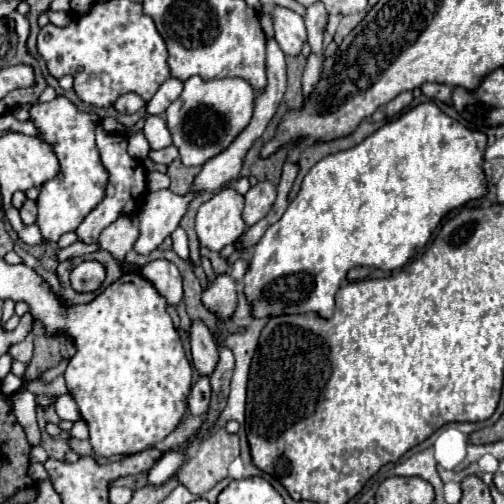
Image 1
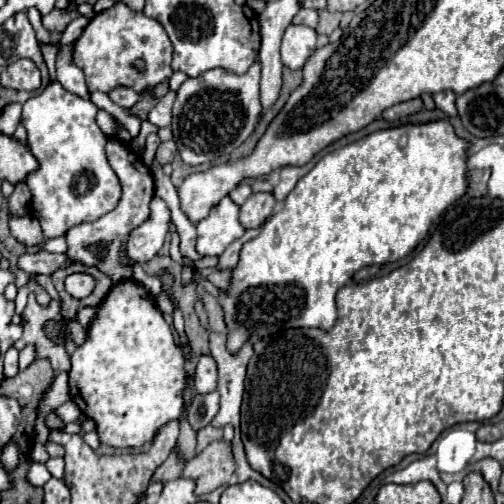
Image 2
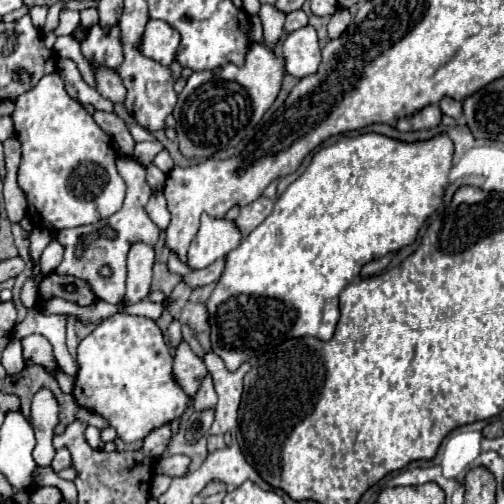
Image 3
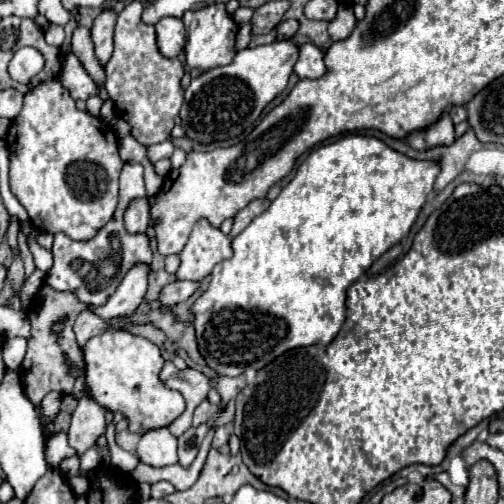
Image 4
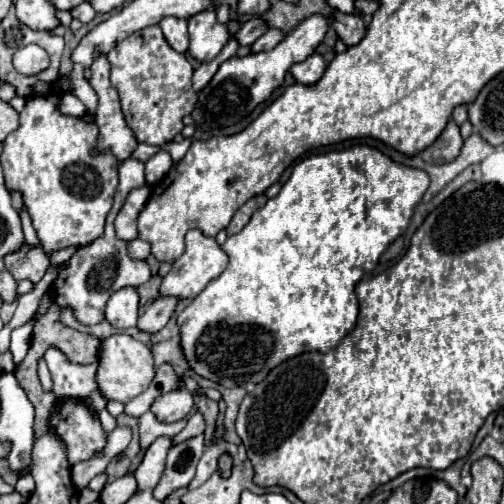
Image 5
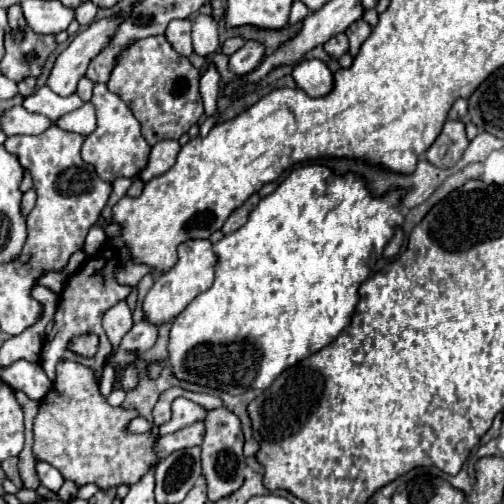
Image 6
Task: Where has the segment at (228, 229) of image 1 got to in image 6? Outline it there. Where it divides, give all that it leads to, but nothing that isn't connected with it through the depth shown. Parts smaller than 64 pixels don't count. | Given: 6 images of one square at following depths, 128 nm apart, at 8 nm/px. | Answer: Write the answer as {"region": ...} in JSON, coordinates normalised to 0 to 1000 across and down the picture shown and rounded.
{"region":[[[377,476],[353,488],[353,520],[341,528],[337,540],[317,544],[286,591],[282,615],[286,615],[286,635],[310,647],[321,647],[337,635],[345,635],[393,583],[413,575],[425,556],[425,524],[429,524],[429,504],[421,500],[421,484],[413,476]]]}

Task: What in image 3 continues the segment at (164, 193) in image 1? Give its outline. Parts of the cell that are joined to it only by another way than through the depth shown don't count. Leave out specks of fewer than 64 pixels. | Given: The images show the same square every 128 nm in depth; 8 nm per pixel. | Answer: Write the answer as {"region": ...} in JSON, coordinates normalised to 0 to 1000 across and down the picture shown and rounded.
{"region":[[[266,484],[254,500],[254,548],[246,603],[270,603],[286,595],[298,579],[306,524],[306,492],[294,484]]]}

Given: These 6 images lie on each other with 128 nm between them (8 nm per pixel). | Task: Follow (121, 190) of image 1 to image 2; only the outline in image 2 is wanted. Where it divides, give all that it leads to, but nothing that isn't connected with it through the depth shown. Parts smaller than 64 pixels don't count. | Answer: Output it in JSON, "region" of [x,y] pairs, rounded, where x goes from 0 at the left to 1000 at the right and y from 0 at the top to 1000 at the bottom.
{"region":[[[230,274],[214,278],[210,306],[214,306],[214,321],[222,337],[238,353],[242,393],[222,421],[214,421],[210,429],[202,429],[190,440],[163,440],[155,448],[143,448],[127,464],[127,472],[135,480],[135,496],[131,496],[135,520],[190,528],[202,544],[210,544],[222,556],[222,567],[226,567],[242,556],[266,552],[262,524],[254,520],[254,508],[250,508],[250,480],[254,480],[258,460],[274,452],[282,440],[290,440],[298,429],[298,397],[306,389],[306,353],[298,345],[298,333],[282,325],[282,313],[262,294],[250,294],[246,286],[238,286]]]}

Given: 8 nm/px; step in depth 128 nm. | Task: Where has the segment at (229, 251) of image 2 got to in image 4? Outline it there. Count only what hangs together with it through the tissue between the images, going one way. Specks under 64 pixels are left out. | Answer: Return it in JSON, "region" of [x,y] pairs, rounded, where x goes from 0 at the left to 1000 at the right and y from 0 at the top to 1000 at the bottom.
{"region":[[[365,556],[365,560],[341,560],[341,563],[333,563],[321,579],[317,579],[317,607],[321,611],[345,611],[349,603],[357,603],[357,599],[365,599],[365,595],[373,595],[385,579],[389,579],[389,571],[397,571],[401,563],[397,560],[373,560],[373,556]]]}

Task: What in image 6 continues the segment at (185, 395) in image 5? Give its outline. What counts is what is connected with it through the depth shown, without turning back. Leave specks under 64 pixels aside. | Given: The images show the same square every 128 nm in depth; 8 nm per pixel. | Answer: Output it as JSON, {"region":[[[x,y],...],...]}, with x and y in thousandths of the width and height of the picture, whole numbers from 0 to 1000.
{"region":[[[349,790],[341,798],[341,829],[333,841],[325,841],[315,847],[315,863],[345,859],[381,837],[393,837],[393,833],[405,833],[409,829],[409,813],[393,802],[385,802],[381,794],[373,790]]]}

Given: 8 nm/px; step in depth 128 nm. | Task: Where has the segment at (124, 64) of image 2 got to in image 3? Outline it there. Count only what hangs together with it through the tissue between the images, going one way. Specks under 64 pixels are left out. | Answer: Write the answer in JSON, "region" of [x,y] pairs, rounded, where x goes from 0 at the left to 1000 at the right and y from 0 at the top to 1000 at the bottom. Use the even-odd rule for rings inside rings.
{"region":[[[298,40],[278,87],[278,99],[321,131],[337,131],[349,115],[357,67],[325,40]],[[194,48],[183,52],[175,60],[175,75],[163,83],[163,107],[175,123],[198,123],[202,131],[230,139],[238,131],[238,119],[246,119],[242,95],[238,95],[234,52],[222,56],[214,71],[206,71]]]}

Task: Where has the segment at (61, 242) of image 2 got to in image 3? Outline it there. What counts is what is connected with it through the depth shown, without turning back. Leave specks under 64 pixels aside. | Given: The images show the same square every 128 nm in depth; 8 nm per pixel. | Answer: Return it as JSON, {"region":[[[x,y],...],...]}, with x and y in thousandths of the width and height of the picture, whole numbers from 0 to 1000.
{"region":[[[99,480],[91,488],[91,496],[83,500],[79,508],[79,536],[83,536],[83,548],[95,548],[111,536],[111,528],[119,524],[123,516],[123,504],[127,504],[127,492],[115,484],[115,480]]]}

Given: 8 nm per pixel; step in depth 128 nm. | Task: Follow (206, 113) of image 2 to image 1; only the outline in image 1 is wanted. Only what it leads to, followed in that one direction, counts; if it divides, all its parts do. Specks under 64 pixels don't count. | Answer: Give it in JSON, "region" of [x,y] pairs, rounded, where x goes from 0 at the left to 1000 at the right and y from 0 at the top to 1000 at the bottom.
{"region":[[[381,151],[365,163],[361,187],[333,210],[329,242],[345,290],[357,298],[365,329],[401,329],[417,313],[444,302],[464,274],[492,250],[504,222],[508,183],[480,155],[425,155],[401,159]]]}

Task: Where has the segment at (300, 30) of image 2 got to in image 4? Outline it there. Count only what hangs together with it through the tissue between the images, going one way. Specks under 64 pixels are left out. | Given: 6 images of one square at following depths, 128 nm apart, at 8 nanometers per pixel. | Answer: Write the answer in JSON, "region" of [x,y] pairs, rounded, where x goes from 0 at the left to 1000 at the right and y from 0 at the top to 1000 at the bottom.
{"region":[[[599,87],[595,91],[595,115],[583,127],[583,147],[591,155],[615,155],[627,159],[647,143],[643,131],[643,107],[623,87]]]}

